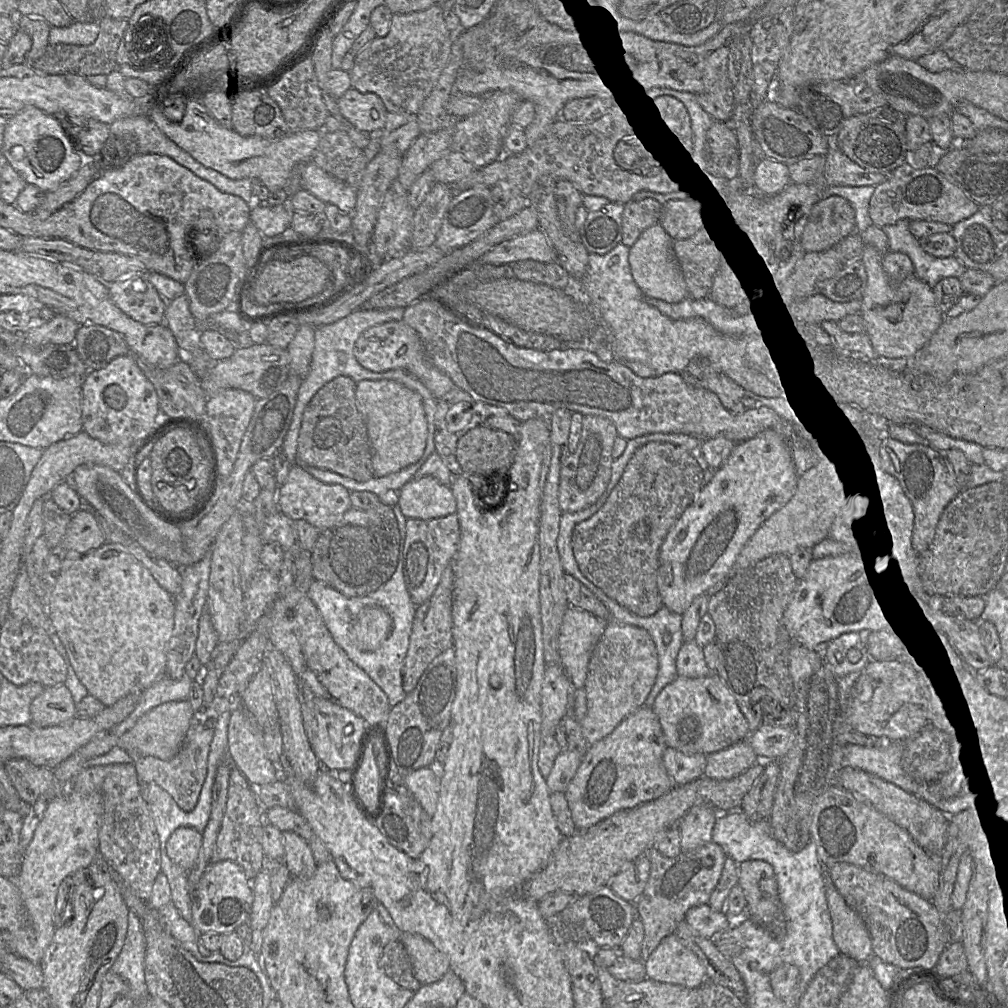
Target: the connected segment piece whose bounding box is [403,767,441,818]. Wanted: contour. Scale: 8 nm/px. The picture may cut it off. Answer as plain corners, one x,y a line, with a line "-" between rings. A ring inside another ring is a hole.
429,767
419,768
403,778
403,785
431,818
439,798
440,779

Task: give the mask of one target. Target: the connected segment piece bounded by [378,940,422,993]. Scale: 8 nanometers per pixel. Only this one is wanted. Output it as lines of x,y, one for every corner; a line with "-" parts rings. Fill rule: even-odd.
396,940
386,944
378,959
378,967
400,987
417,992
422,986
414,977
408,954

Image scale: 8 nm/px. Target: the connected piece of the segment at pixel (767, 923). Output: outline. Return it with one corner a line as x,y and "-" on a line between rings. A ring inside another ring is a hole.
746,860
739,864
738,884
745,895
747,906
744,915
766,929
776,938
785,935
785,915
779,898
773,867
764,860

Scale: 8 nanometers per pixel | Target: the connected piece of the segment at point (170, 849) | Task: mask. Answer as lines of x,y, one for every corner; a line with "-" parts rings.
179,827
167,841
167,854
171,861
189,872
196,864
203,835
192,827

